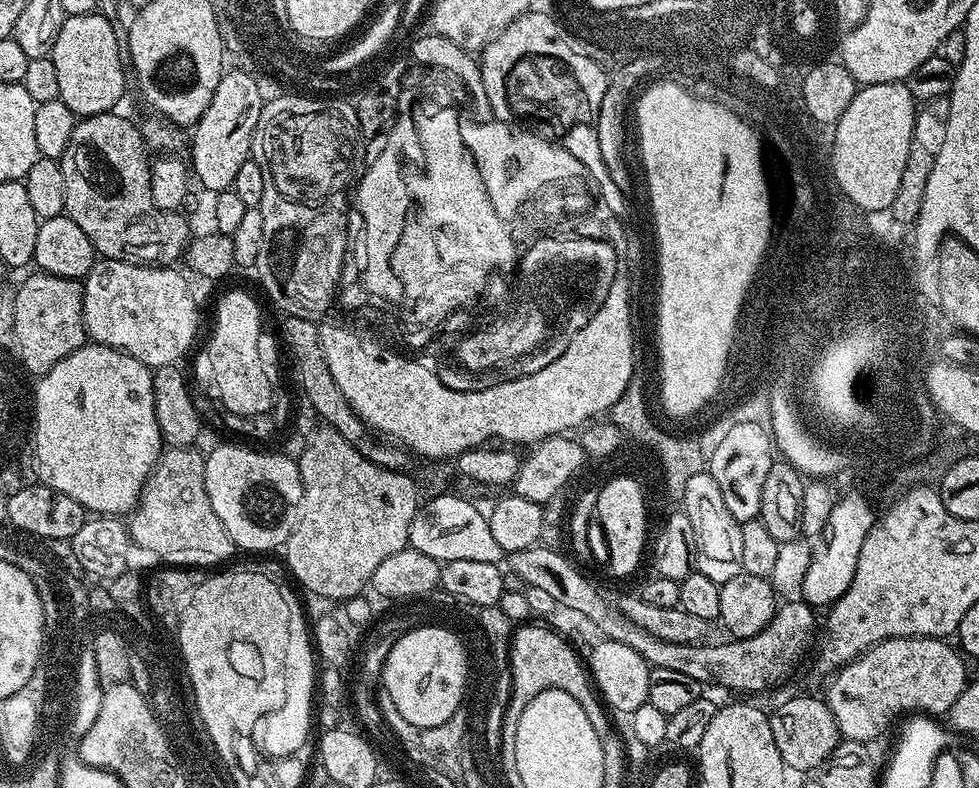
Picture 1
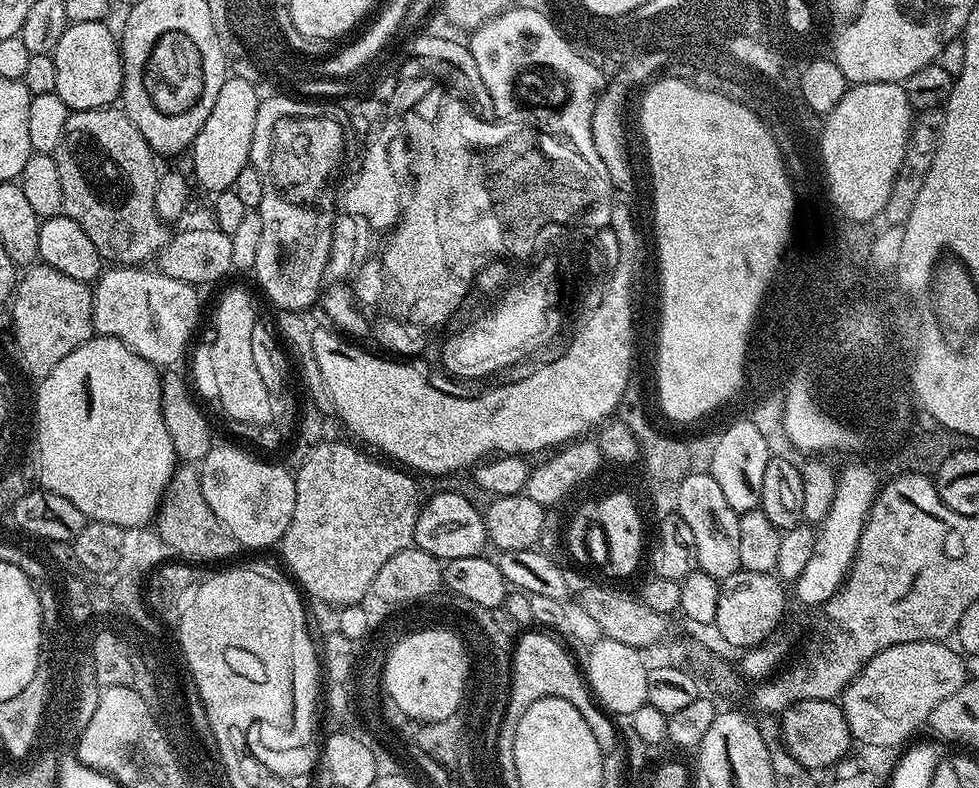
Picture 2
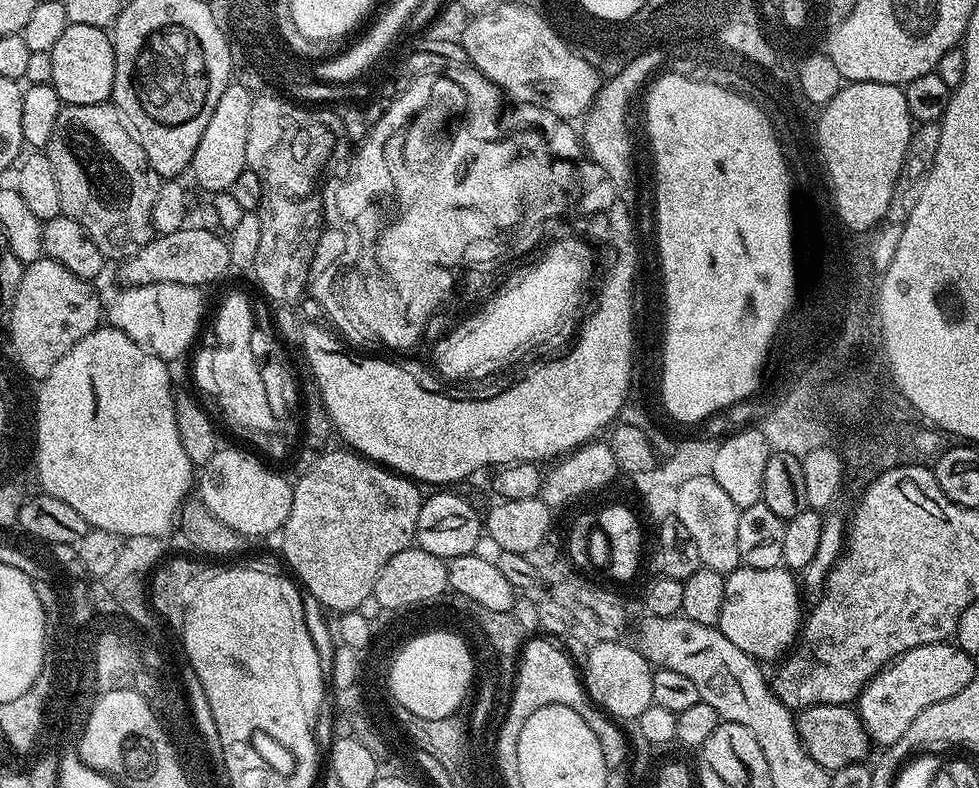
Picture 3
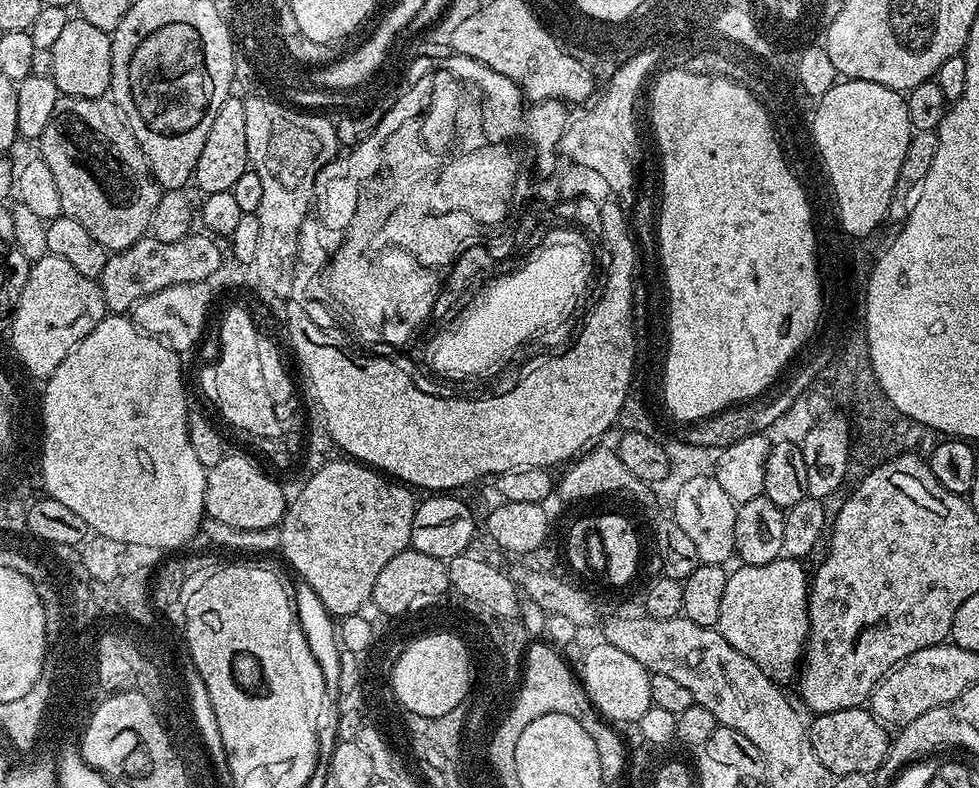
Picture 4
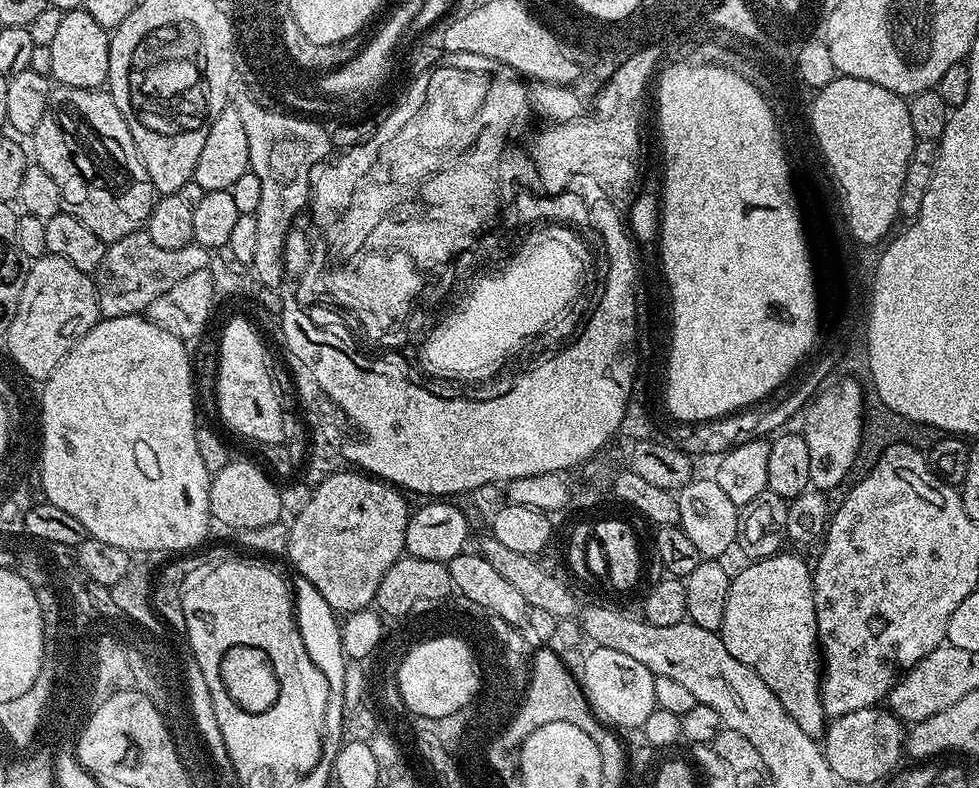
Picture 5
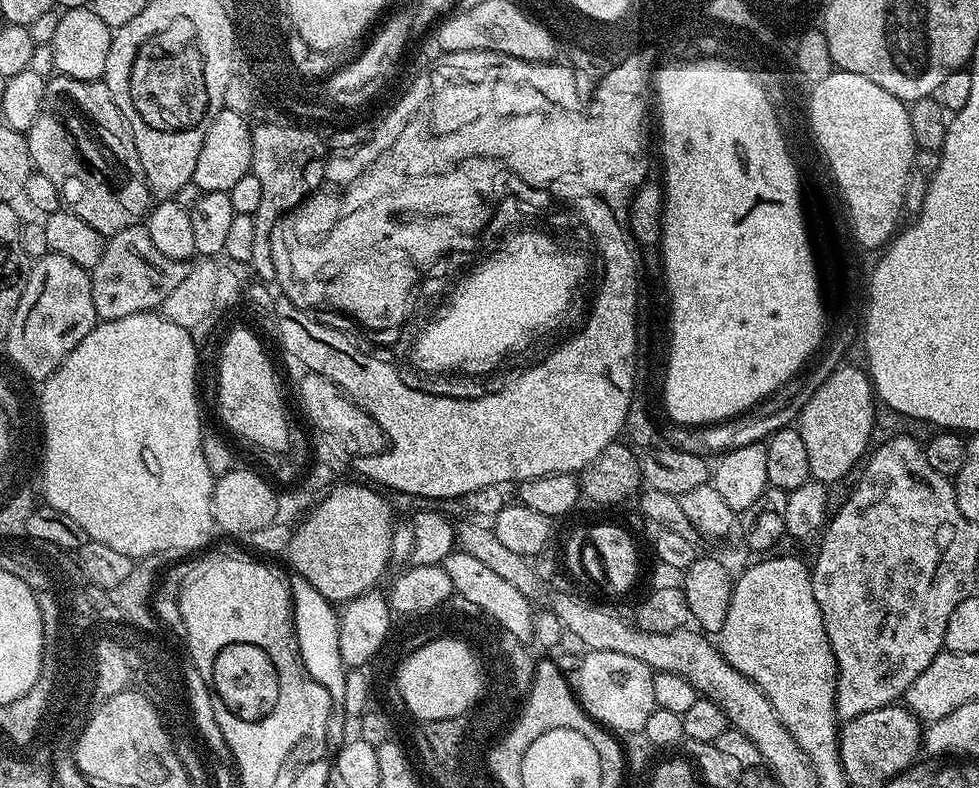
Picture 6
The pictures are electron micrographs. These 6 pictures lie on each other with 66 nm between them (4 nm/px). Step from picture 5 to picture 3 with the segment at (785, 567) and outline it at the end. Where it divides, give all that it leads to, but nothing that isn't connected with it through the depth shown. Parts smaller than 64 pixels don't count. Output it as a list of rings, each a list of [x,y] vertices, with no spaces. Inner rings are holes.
[[[741,566],[735,572],[727,573],[724,581],[720,632],[726,634],[738,650],[750,654],[757,662],[779,661],[797,643],[802,631],[800,592],[802,588],[797,577],[783,566],[770,570]]]

